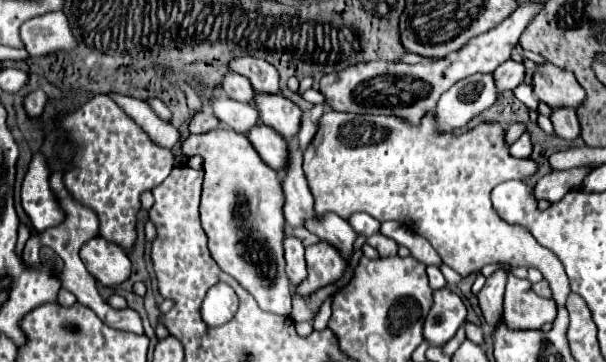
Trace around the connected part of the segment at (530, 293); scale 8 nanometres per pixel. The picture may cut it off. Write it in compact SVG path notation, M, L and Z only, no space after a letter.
M513 273L507 275L503 319L509 329L539 329L541 325L553 321L553 309L553 299L538 296L529 281L517 279Z

